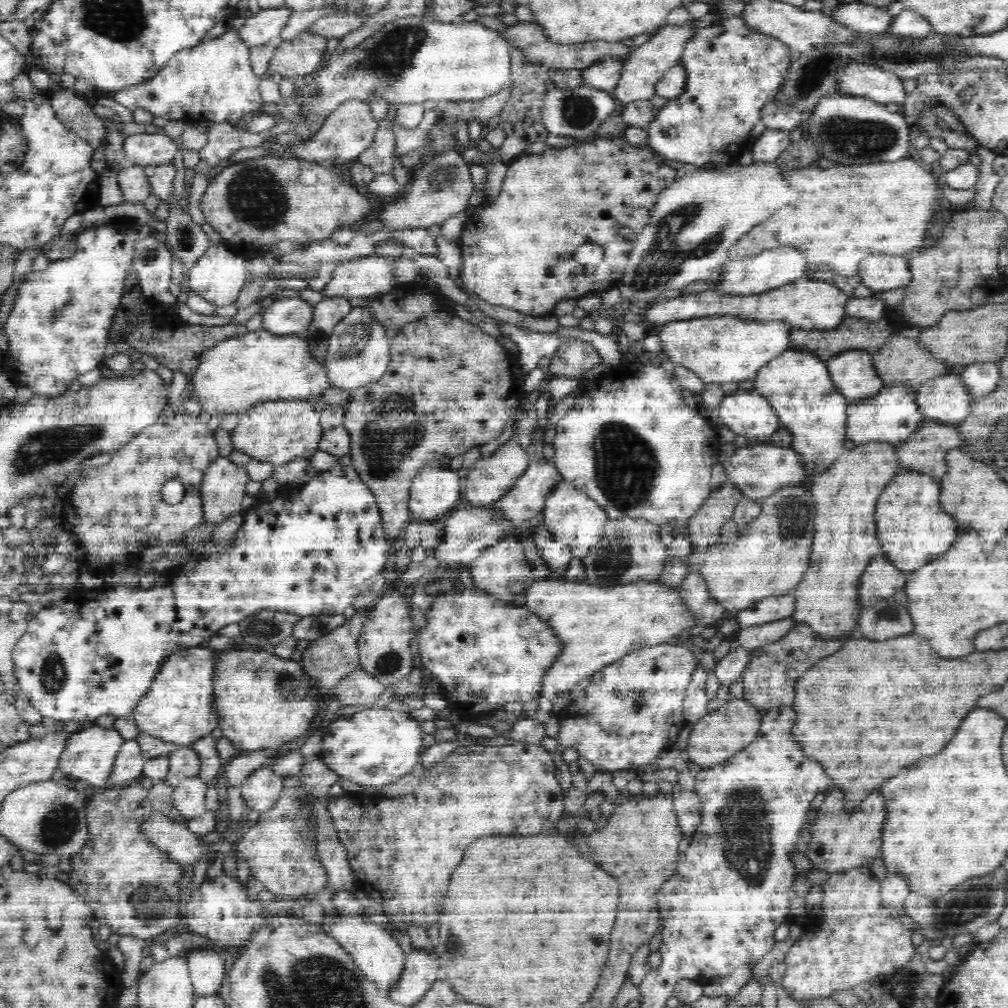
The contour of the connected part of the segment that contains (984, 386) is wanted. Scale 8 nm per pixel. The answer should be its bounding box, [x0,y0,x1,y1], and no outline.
[963,361,1002,400]

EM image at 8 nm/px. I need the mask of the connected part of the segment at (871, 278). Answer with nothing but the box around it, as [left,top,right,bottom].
[860,254,913,292]

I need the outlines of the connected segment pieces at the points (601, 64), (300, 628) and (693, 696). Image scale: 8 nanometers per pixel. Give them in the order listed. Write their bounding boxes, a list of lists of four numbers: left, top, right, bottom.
[[582,57,624,93],[294,612,345,640],[683,659,708,722]]

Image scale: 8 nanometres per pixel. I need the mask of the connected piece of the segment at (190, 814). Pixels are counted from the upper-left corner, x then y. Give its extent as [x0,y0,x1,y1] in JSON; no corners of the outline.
[173,775,206,819]

